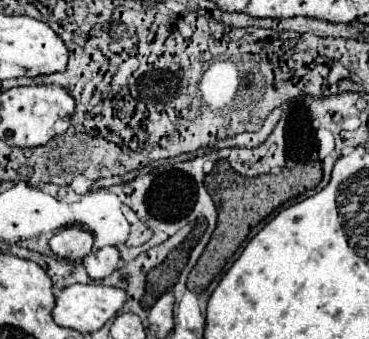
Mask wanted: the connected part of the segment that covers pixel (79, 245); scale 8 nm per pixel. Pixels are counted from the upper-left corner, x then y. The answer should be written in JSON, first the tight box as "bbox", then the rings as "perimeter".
{"bbox":[50,227,92,261],"perimeter":[[[64,227],[50,239],[50,249],[68,261],[76,261],[86,257],[92,251],[92,233],[80,227]]]}

